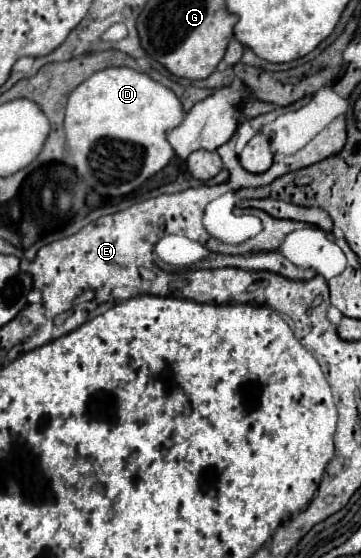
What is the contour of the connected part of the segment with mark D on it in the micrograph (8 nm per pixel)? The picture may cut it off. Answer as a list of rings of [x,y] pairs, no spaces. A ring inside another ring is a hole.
[[[108,67],[94,73],[70,93],[64,119],[64,133],[78,177],[100,195],[132,193],[172,159],[174,151],[166,141],[166,131],[176,127],[182,117],[178,97],[146,73],[128,67]]]

